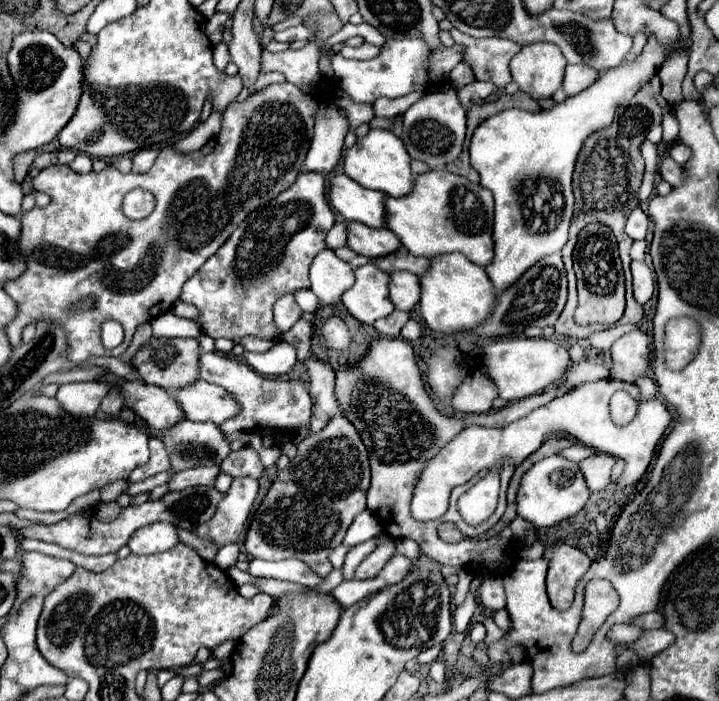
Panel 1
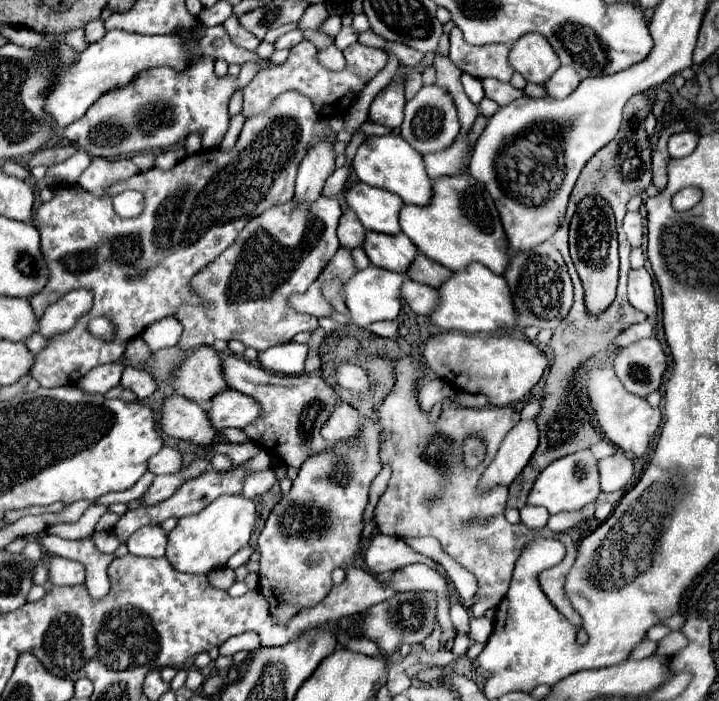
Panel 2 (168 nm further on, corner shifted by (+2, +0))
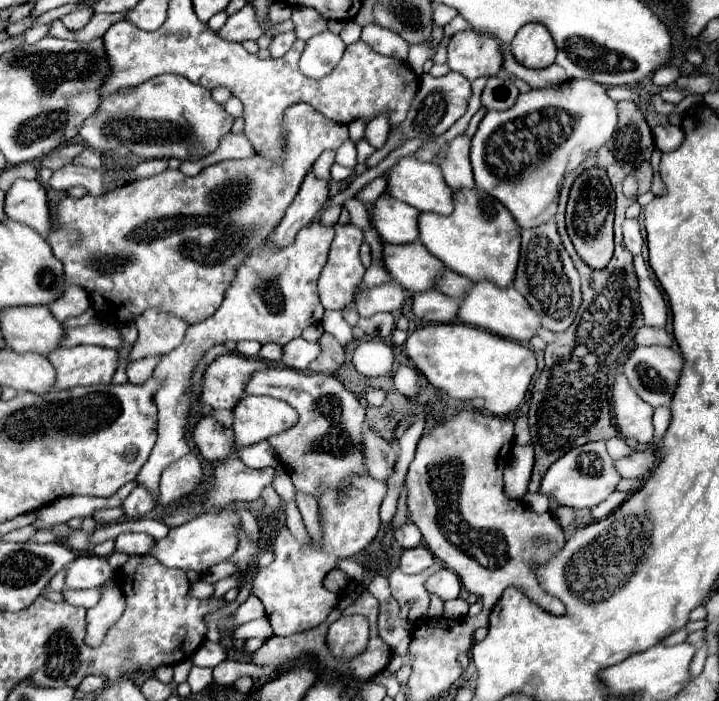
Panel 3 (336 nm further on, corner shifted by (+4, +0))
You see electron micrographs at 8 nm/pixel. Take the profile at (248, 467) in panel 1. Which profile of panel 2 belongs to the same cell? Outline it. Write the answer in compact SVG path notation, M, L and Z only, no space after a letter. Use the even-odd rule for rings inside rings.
M259 470L259 472L249 472L243 480L243 494L249 498L265 494L273 484L277 482L273 470Z

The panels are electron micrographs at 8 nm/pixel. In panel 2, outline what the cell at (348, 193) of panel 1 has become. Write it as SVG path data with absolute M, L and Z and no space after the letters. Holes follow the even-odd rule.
M353 182L345 188L345 202L357 214L367 230L383 234L399 234L399 210L403 200L383 188L373 188L363 182Z

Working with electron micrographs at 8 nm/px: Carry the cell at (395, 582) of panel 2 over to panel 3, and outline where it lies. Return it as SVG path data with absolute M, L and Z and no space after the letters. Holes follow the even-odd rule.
M439 570L427 580L427 592L435 592L441 600L451 600L457 598L461 592L461 580L453 570Z

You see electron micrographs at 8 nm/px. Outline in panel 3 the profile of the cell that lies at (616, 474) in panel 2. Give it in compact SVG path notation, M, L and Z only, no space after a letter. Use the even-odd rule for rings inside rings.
M635 452L627 458L619 458L615 468L619 468L623 478L645 478L657 466L657 460L659 456L655 452Z

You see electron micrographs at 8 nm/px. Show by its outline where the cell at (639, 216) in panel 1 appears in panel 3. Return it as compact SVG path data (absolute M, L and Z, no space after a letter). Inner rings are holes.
M625 220L625 222L623 222L623 238L625 238L627 250L629 250L633 256L641 254L643 238L641 238L641 230L639 230L639 222L637 222L637 220Z

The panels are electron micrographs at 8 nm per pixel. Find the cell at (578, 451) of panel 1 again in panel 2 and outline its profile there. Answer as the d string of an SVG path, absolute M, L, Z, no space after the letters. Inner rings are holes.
M601 440L601 442L597 442L597 444L593 444L591 448L591 454L597 458L597 460L601 460L601 458L607 458L607 456L611 456L611 454L615 454L615 446L613 444L609 444L607 440Z

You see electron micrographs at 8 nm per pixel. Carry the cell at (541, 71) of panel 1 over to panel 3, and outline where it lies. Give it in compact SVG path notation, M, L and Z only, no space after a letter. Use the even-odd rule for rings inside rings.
M525 24L511 42L511 52L527 68L543 68L555 62L555 42L543 24Z

